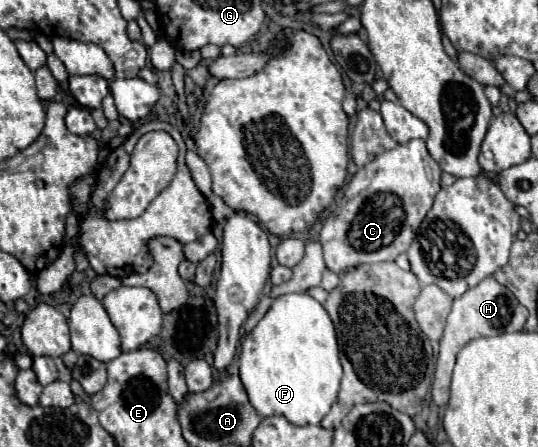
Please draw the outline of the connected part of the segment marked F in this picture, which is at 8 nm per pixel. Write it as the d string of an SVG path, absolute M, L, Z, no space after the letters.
M288 293L274 299L272 307L258 321L258 325L244 337L240 353L240 379L246 387L250 403L262 415L284 415L294 425L316 425L330 411L336 401L342 379L342 365L338 359L338 341L328 311L306 293Z

